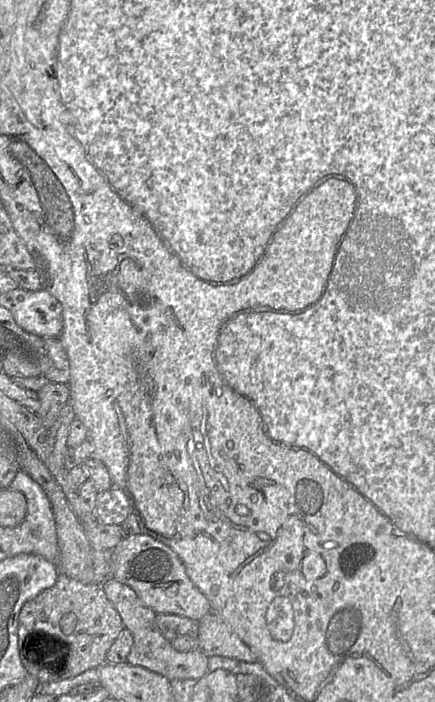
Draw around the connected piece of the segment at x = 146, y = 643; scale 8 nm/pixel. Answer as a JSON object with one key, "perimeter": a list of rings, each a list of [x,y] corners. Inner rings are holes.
{"perimeter":[[[108,578],[102,584],[104,593],[120,615],[124,628],[133,635],[133,645],[127,657],[127,662],[141,666],[161,674],[168,680],[198,680],[208,673],[208,656],[201,650],[179,652],[160,633],[155,624],[156,613],[147,607],[136,595],[134,590],[113,578]]]}

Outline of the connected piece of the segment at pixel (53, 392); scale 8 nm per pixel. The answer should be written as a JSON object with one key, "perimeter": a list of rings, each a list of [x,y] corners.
{"perimeter":[[[47,383],[38,392],[40,407],[35,414],[48,429],[53,426],[60,411],[70,401],[68,384]]]}

